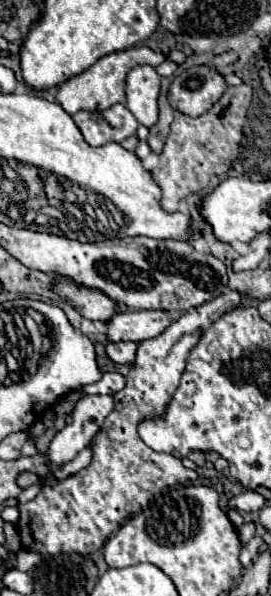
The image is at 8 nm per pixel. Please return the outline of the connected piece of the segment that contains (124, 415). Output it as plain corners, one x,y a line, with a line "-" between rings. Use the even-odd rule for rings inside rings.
227,292
221,294
217,298
213,298
211,302
205,302
199,308
193,308
185,314
181,314
181,318
177,322
173,322
161,336
155,336
153,340
143,340
139,344
137,350
137,360
131,366
129,374
127,374
127,384
123,390
119,390
117,394
113,394
115,400
115,408
111,410
111,414
107,416
101,432
93,438
91,442
91,452
93,452
93,460
89,464
89,468
83,468
81,472
69,476
67,480
61,480
59,484
53,486
43,486
41,492
37,494
37,498
33,498
31,502
19,504
19,524
17,532
19,532
19,540
21,546
29,552
35,554
57,554
57,552
79,552
79,554
93,554
95,550
99,550
105,540
109,538
109,534
113,534
115,530
119,530
119,526
129,518
138,514
149,507
149,503
157,498
164,488
167,486
175,486
175,484
191,484
197,478
195,470
187,470
179,458
171,456
171,454
161,454
151,450
141,436
137,434
137,426
143,420
151,420
151,418
159,418
165,414
167,404
173,398
173,392
177,390
181,372
185,368
189,350
195,346
195,342
201,336
201,330
209,328
211,322
215,322
217,318
221,318
225,312
231,312
233,308
237,308
241,304
241,294
239,292

